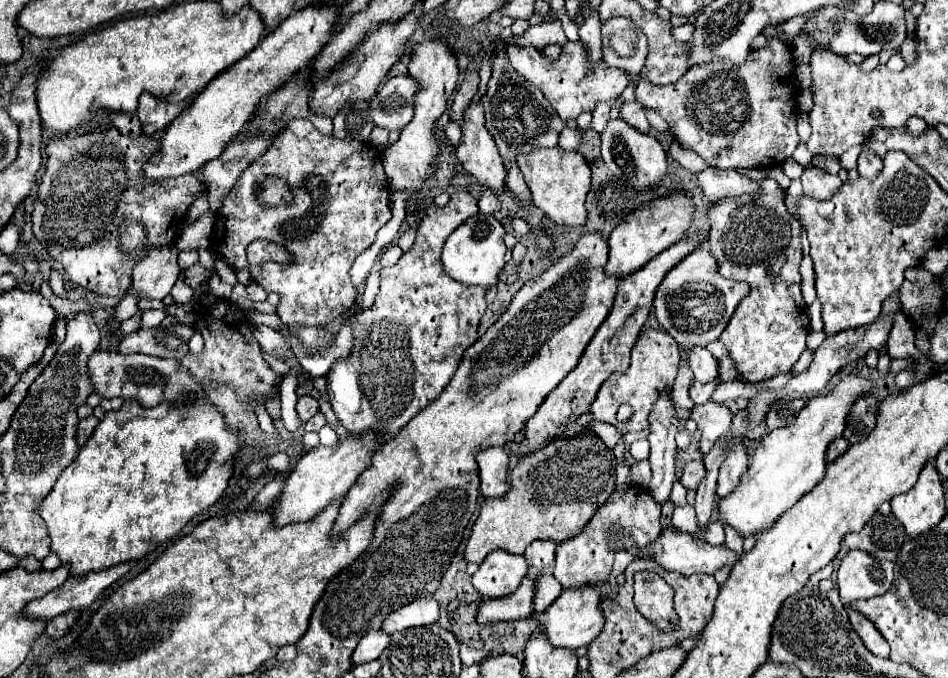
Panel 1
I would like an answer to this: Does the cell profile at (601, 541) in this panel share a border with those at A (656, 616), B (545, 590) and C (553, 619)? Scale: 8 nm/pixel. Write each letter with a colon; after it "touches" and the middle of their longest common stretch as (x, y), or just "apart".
A: apart
B: touches (556, 579)
C: touches (582, 585)

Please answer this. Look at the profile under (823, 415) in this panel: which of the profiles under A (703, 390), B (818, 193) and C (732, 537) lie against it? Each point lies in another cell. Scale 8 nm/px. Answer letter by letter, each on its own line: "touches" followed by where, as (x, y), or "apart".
A: apart
B: apart
C: touches (733, 528)

